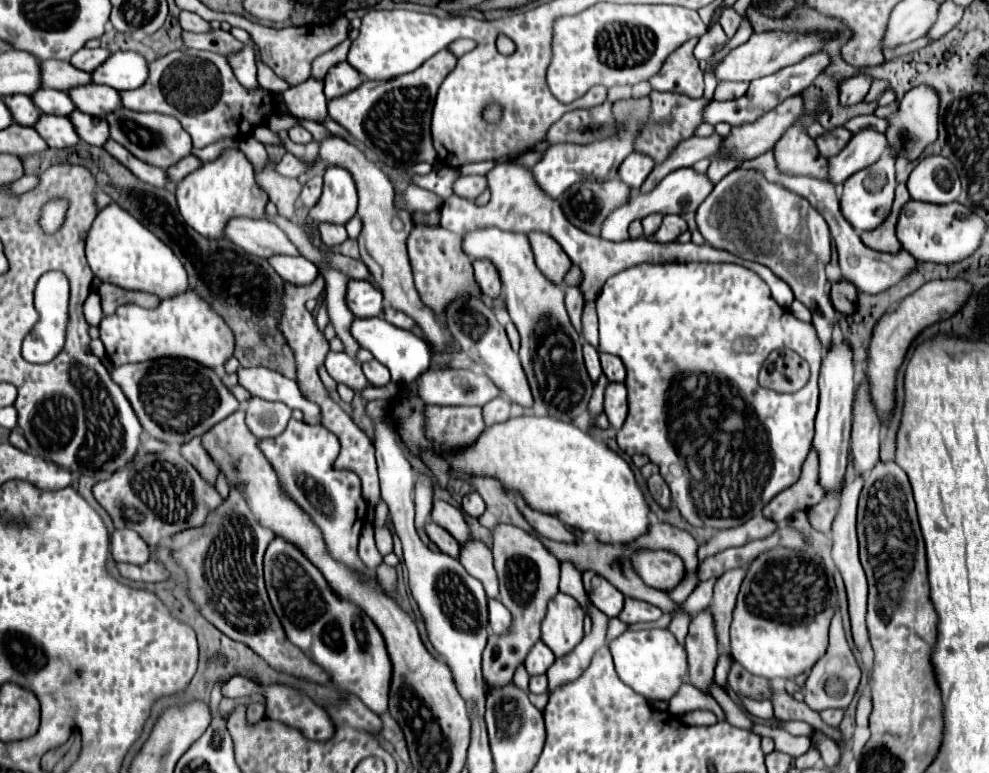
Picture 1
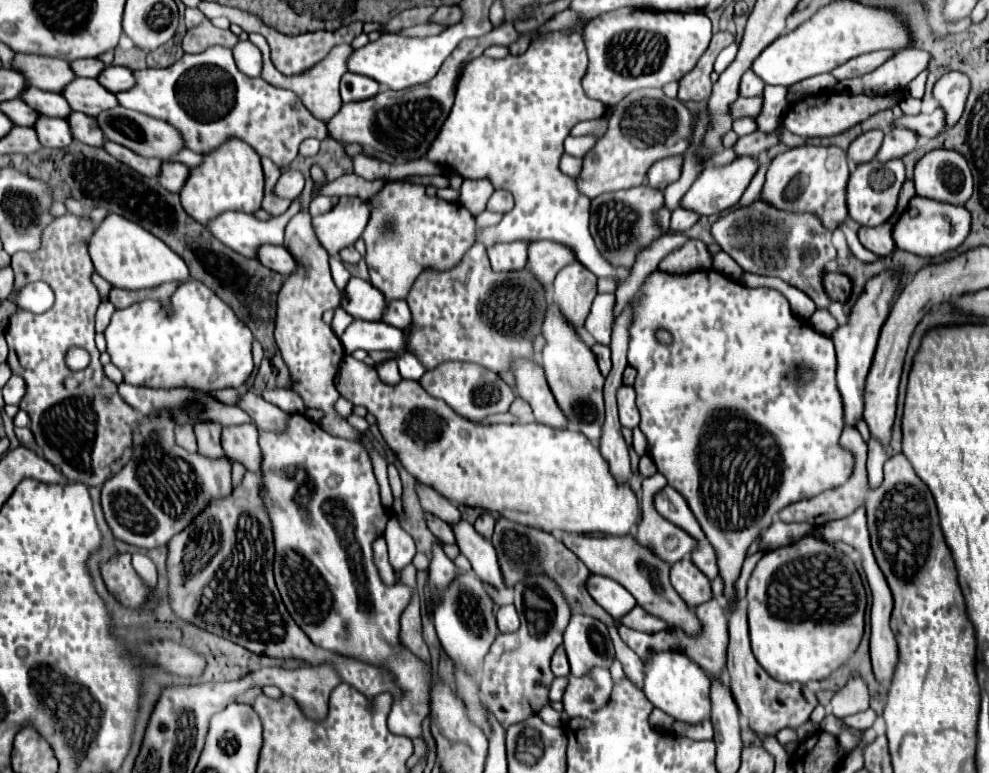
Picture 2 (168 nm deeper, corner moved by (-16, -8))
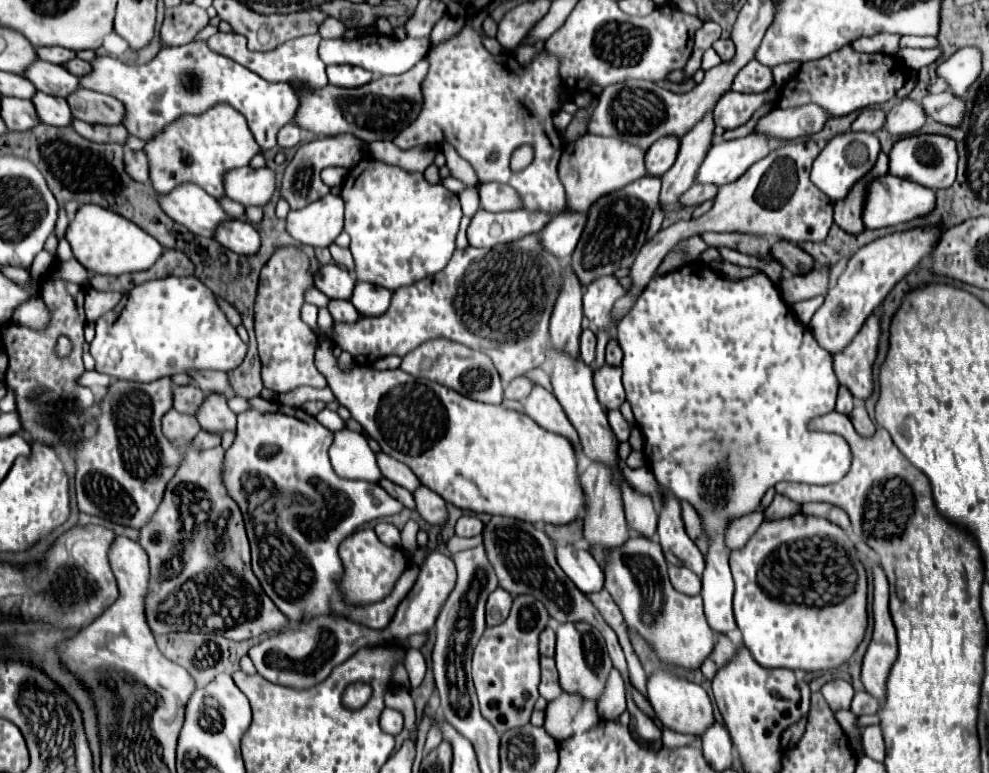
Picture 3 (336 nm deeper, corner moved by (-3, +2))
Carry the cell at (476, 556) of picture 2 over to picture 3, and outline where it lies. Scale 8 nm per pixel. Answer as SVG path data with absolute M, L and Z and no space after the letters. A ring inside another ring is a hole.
M421 484L421 488L413 492L413 498L415 498L417 512L421 514L423 520L427 520L429 524L439 524L439 526L445 524L447 508L439 494L435 494L433 490L427 490L427 486Z

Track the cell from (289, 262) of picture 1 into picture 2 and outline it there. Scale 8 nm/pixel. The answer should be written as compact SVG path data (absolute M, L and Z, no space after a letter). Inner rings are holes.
M262 246L258 250L258 260L268 266L274 272L280 272L282 276L296 272L296 260L284 246Z

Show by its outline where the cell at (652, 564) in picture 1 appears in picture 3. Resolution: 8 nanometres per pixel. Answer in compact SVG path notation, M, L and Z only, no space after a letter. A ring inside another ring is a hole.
M669 566L669 578L677 592L687 596L697 596L701 592L701 580L697 574L683 566Z

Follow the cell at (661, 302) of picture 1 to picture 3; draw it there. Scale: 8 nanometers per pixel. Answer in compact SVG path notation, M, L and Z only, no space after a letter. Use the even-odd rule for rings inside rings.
M685 264L665 276L655 276L647 288L643 290L643 296L639 296L639 300L635 302L635 308L631 308L631 312L619 322L617 328L617 340L621 344L623 350L623 386L627 392L627 402L633 408L635 414L635 422L639 426L639 430L645 436L645 456L651 464L651 472L655 476L655 480L671 490L679 500L687 500L689 504L693 504L693 508L701 514L703 524L705 524L705 532L709 538L709 554L705 556L707 560L707 568L703 572L703 590L701 590L701 598L705 602L705 616L709 626L713 628L713 632L723 632L729 634L737 628L735 618L733 618L733 608L731 608L731 600L733 600L733 578L731 578L731 570L729 570L729 560L727 560L727 546L723 540L725 528L729 518L739 518L745 516L753 510L757 510L763 494L775 486L777 482L805 482L805 484L831 484L841 480L851 466L851 450L849 444L837 436L837 434L825 434L825 432L811 432L807 428L807 422L815 416L823 416L827 412L831 412L835 408L835 398L837 398L837 376L833 372L833 358L827 350L823 350L817 340L813 338L811 330L807 330L801 322L797 322L793 310L789 310L781 298L779 286L773 284L765 274L757 272L753 276L747 276L743 280L725 280L721 278L717 272L711 270L711 292L709 286L705 286L703 280L703 270L707 272L705 266L699 264Z

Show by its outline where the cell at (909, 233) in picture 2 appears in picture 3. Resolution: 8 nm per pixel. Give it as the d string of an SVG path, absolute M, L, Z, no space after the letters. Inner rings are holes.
M879 176L879 180L873 180L867 186L867 208L863 208L863 224L865 228L883 228L883 226L895 226L901 222L909 222L917 216L925 216L935 208L935 192L913 184L911 180L901 180L897 176Z

